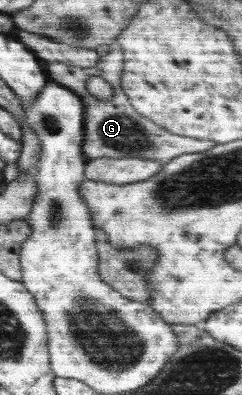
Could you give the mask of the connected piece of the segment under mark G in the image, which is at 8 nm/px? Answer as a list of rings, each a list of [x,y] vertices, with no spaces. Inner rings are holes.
[[[114,45],[110,53],[102,55],[95,67],[78,69],[78,67],[66,63],[43,63],[43,65],[48,65],[48,69],[44,67],[46,77],[70,88],[83,103],[85,139],[81,146],[86,161],[103,157],[111,157],[112,159],[143,157],[144,159],[167,162],[182,154],[208,151],[216,145],[216,142],[209,140],[175,135],[159,127],[156,123],[152,123],[153,121],[140,115],[132,107],[128,96],[121,88],[121,76],[124,75],[124,52],[119,45]],[[91,77],[101,77],[112,86],[114,93],[109,100],[100,101],[87,90],[87,81]]]

